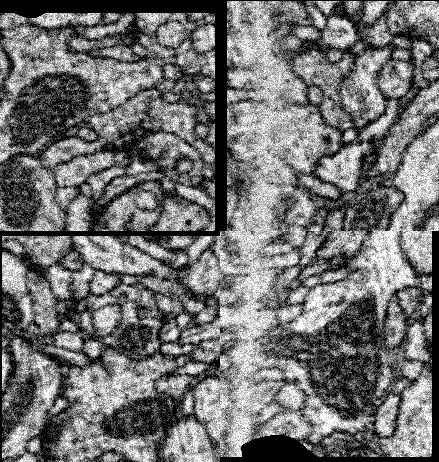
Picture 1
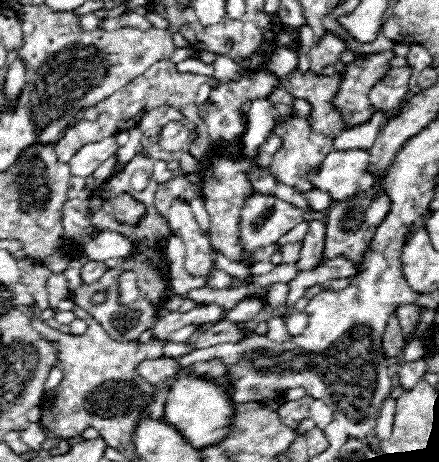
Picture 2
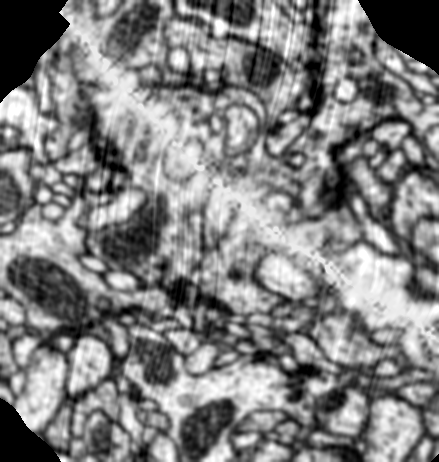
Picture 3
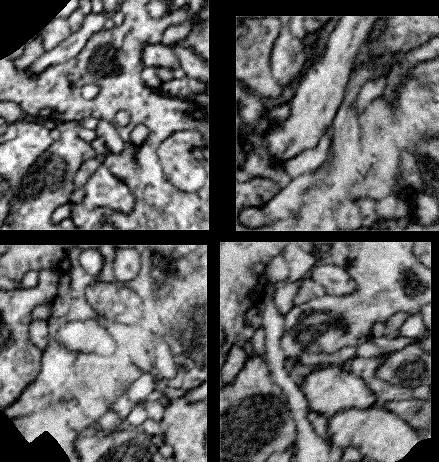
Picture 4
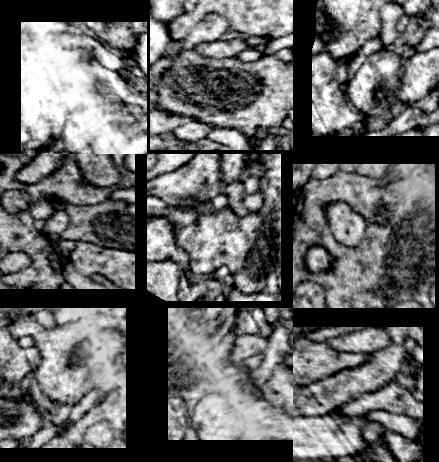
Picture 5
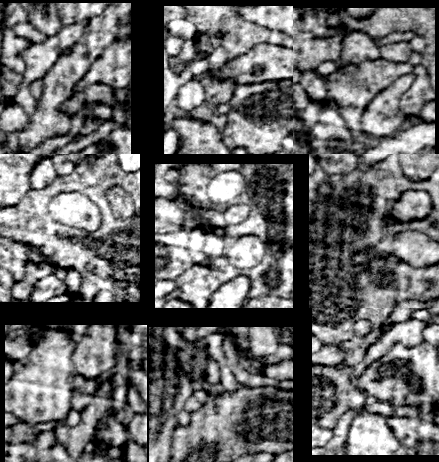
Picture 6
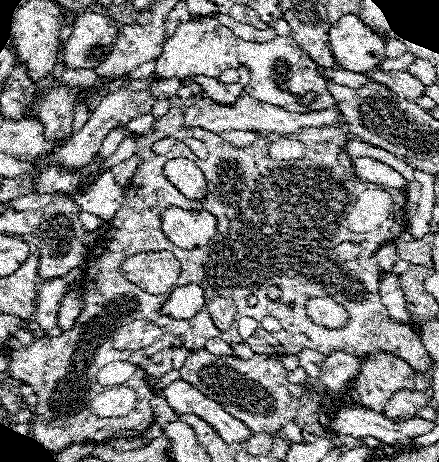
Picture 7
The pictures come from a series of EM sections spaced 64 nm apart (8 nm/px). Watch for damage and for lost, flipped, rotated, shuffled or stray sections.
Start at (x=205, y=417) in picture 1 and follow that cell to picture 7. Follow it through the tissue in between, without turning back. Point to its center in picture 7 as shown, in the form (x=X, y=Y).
(x=356, y=46)

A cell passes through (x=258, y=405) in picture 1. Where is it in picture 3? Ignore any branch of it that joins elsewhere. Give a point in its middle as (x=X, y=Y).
(x=154, y=419)

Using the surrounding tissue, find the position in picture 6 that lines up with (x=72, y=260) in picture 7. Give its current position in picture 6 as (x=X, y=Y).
(x=320, y=143)

